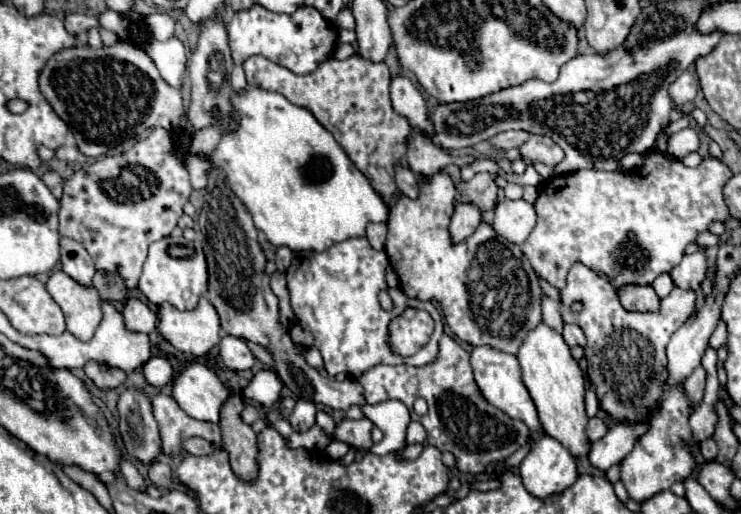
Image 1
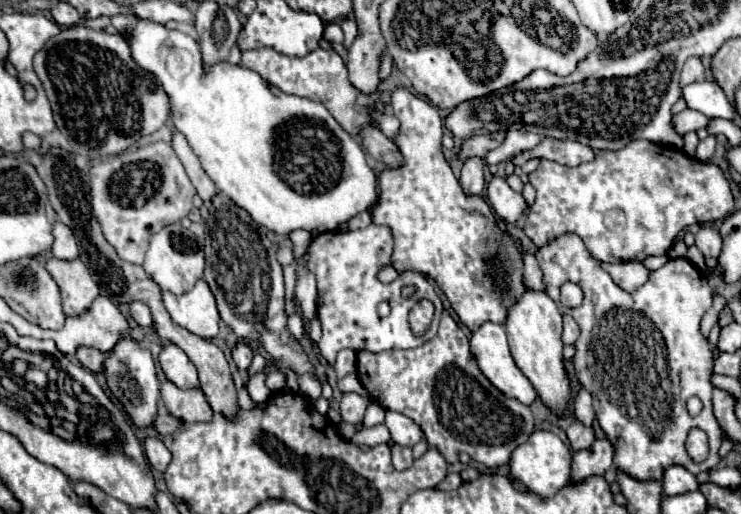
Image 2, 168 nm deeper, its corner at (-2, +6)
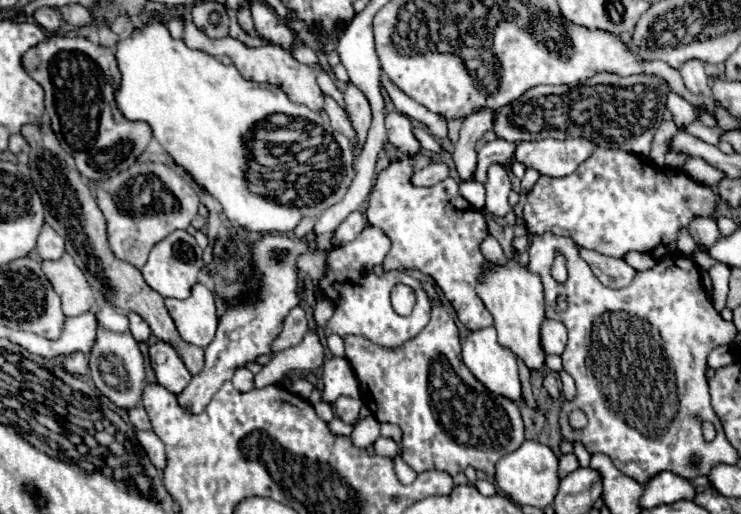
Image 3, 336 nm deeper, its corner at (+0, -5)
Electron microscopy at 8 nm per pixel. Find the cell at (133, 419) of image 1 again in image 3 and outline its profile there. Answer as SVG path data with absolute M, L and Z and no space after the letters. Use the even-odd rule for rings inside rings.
M102 308L98 312L98 336L96 344L90 352L90 374L96 388L108 396L118 408L132 410L142 402L142 390L146 386L146 370L144 356L140 352L138 342L130 334L126 314L116 308Z

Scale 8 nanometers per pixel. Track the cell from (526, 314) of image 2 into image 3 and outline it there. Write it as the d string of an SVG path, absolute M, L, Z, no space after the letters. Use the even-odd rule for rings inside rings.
M508 260L506 266L494 266L488 262L488 272L478 284L478 296L494 318L500 346L508 348L532 372L540 372L546 360L546 352L544 348L540 348L540 324L544 324L546 320L540 278L514 260Z

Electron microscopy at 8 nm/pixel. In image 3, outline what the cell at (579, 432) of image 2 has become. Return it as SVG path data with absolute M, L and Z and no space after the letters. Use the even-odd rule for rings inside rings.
M570 452L570 454L564 454L564 456L560 458L560 468L558 468L558 472L560 472L560 478L568 476L570 472L574 472L578 466L580 466L580 464L578 464L578 458L576 458L576 454L574 454L574 452Z

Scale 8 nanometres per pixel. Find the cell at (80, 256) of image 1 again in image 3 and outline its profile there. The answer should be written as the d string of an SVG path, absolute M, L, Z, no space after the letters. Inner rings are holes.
M46 224L38 236L38 248L36 250L38 250L42 260L60 260L60 256L64 254L64 238L54 228L50 228Z

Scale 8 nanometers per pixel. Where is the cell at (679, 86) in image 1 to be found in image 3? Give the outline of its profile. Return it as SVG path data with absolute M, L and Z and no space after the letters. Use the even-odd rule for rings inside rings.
M688 60L680 68L680 76L684 80L684 86L690 92L704 92L708 88L708 76L706 76L704 64L700 60Z

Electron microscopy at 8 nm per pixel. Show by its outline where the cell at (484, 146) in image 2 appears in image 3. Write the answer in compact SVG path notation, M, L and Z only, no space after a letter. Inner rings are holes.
M432 162L430 166L414 172L412 182L416 186L432 186L432 184L448 178L448 174L450 174L450 168L448 168L446 162Z

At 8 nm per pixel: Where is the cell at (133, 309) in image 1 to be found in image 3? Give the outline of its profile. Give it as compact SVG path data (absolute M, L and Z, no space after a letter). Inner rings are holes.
M134 312L128 314L128 320L130 320L130 332L132 336L138 340L138 342L146 342L150 338L150 326Z

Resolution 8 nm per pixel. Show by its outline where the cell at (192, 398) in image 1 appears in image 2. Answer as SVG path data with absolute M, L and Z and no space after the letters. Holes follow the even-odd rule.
M172 343L164 345L162 351L160 351L160 365L162 365L164 375L174 385L178 385L182 389L198 385L198 371L196 371L194 363L188 359L188 355L180 347L176 347Z

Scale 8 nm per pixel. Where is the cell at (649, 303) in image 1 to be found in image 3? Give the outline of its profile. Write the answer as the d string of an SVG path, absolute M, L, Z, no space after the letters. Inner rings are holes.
M580 248L580 256L588 262L594 276L608 288L626 288L636 276L636 270L624 260L610 258L586 248Z

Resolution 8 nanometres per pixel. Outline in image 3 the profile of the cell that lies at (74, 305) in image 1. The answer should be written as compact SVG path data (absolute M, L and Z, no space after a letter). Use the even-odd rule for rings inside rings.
M64 254L56 262L44 260L42 270L54 292L62 298L62 310L66 316L78 316L92 310L94 294L86 282L84 272L74 264L72 256Z

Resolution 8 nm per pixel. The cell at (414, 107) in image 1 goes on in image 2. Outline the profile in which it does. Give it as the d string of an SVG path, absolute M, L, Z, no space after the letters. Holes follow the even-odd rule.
M396 89L392 93L392 109L400 121L400 131L396 137L392 137L392 141L402 153L404 163L400 167L382 171L378 177L378 199L368 209L372 223L390 225L392 229L394 253L390 265L398 273L414 269L430 275L442 287L452 303L452 309L470 331L476 331L486 321L502 323L506 319L506 309L522 295L522 289L526 289L522 275L522 255L518 247L498 227L498 219L482 195L466 195L462 191L458 179L442 155L442 121L438 109L406 89Z

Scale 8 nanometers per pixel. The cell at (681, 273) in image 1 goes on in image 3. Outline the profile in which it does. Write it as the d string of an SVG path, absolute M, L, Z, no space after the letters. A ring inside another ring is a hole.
M694 218L688 226L688 232L694 238L698 250L712 248L712 244L716 244L716 240L720 238L714 218Z

